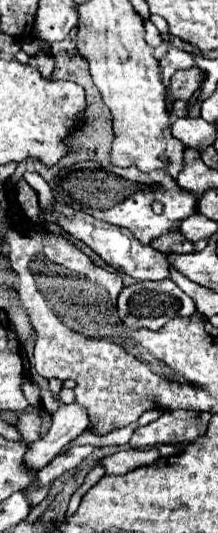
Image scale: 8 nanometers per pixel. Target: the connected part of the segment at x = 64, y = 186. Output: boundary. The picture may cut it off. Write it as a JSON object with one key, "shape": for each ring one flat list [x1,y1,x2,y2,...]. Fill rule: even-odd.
{"shape":[[108,165,108,169,94,169,92,173,62,169,58,177,56,193,60,193,64,201,70,201,76,209,90,213,92,217,98,217,100,221,126,227,144,245,150,245,154,237,160,237,172,231,170,227,174,227,176,221,182,221,194,215,196,203,198,203,192,193,186,193,184,189,180,189,178,183,164,171,142,173,136,167,120,169,114,165],[154,201,160,201,164,205,162,215,156,215,152,211]]}

